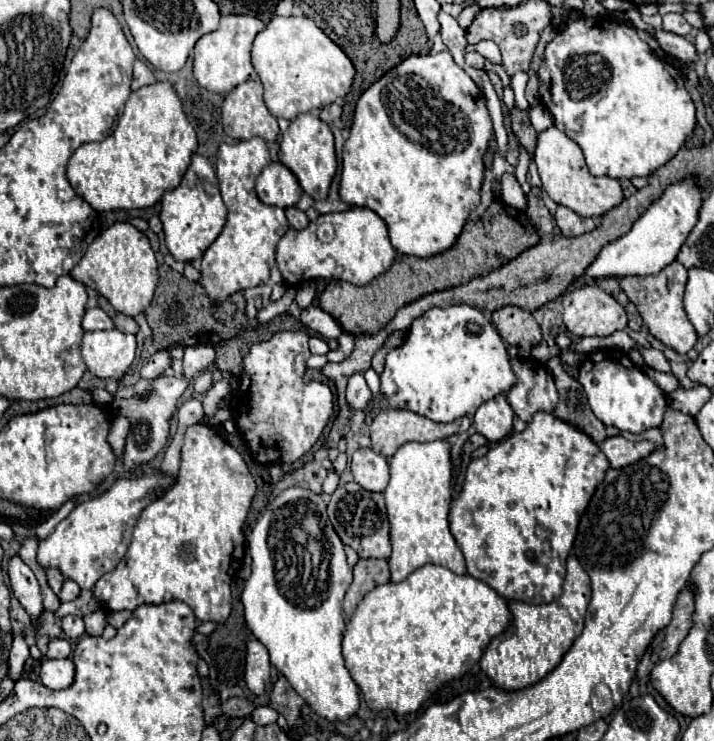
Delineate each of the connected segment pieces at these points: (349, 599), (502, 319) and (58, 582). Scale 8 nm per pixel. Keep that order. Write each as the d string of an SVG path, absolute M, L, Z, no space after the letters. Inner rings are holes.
M360 559L354 565L354 581L346 593L344 599L344 615L350 619L354 613L354 607L362 601L362 597L372 591L374 587L388 583L390 581L390 571L388 571L388 561L384 559Z
M502 307L502 309L494 311L494 313L492 313L492 323L494 323L494 327L498 329L498 333L500 333L500 337L504 339L504 342L508 346L516 348L517 351L515 353L523 359L529 358L531 349L538 345L540 339L542 339L540 325L534 321L532 313L522 311L522 309L518 309L518 307Z
M46 569L46 575L48 575L48 583L50 583L50 587L52 587L52 591L58 595L60 593L60 589L62 589L62 573L58 571L58 569Z

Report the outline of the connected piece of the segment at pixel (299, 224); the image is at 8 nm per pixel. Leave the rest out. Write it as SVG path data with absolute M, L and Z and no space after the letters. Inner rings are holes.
M286 207L284 211L286 211L286 219L288 219L290 227L294 227L294 229L308 227L308 217L304 211L300 211L298 207Z

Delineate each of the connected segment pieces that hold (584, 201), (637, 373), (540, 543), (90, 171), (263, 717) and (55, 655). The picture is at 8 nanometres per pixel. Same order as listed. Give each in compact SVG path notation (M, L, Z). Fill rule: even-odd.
M550 127L542 133L538 133L534 161L538 167L540 179L542 179L542 189L550 195L550 199L556 201L558 205L572 209L580 217L596 217L598 219L624 201L620 181L612 179L612 177L590 175L588 167L584 163L582 149L556 127Z
M600 349L592 353L582 363L578 381L582 383L590 409L602 423L628 433L642 433L650 427L660 427L668 399L664 391L642 369L638 369L624 351Z
M542 411L532 417L522 433L512 433L488 449L484 457L472 459L466 467L462 489L450 503L448 515L450 531L466 559L466 571L488 583L508 601L538 605L558 599L566 575L566 557L572 549L580 515L588 507L608 467L608 459L586 433ZM528 551L534 553L534 559L528 559Z
M156 81L130 93L112 135L98 143L84 143L72 153L68 179L72 175L70 185L94 211L152 207L166 191L180 185L196 149L196 131L186 119L178 93L172 83Z
M256 707L252 713L250 713L250 719L258 725L270 725L274 723L278 717L278 713L272 709L272 707Z
M54 639L54 641L50 641L50 645L48 645L46 657L48 657L48 659L64 659L64 657L68 657L70 653L72 653L72 649L70 649L70 643L68 643L66 639Z

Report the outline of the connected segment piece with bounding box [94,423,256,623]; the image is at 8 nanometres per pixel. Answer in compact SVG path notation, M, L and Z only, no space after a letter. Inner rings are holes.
M196 423L188 427L176 485L142 511L124 561L120 561L112 573L106 573L96 581L94 595L100 607L106 611L134 611L144 603L158 605L166 601L182 601L194 611L198 621L224 623L231 613L232 578L245 555L246 543L242 527L254 493L256 483L242 455L210 425Z

